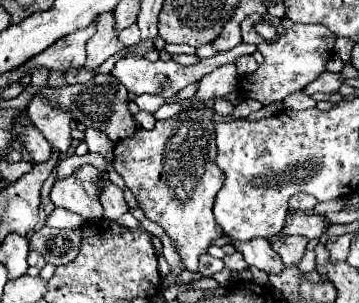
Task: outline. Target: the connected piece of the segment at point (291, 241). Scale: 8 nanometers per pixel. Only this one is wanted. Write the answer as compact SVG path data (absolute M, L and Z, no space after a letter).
M283 236L283 238L277 238L271 246L281 256L285 266L293 266L293 264L299 264L299 260L303 258L307 242L309 240L305 236Z

